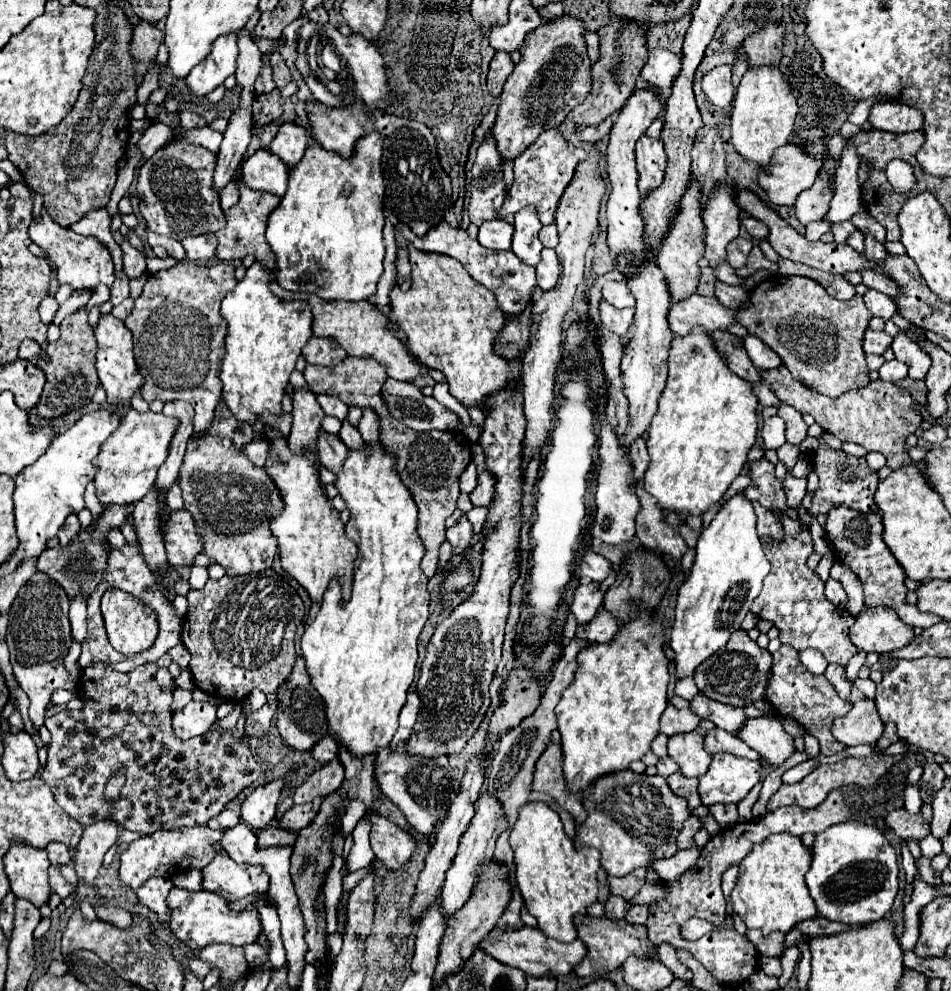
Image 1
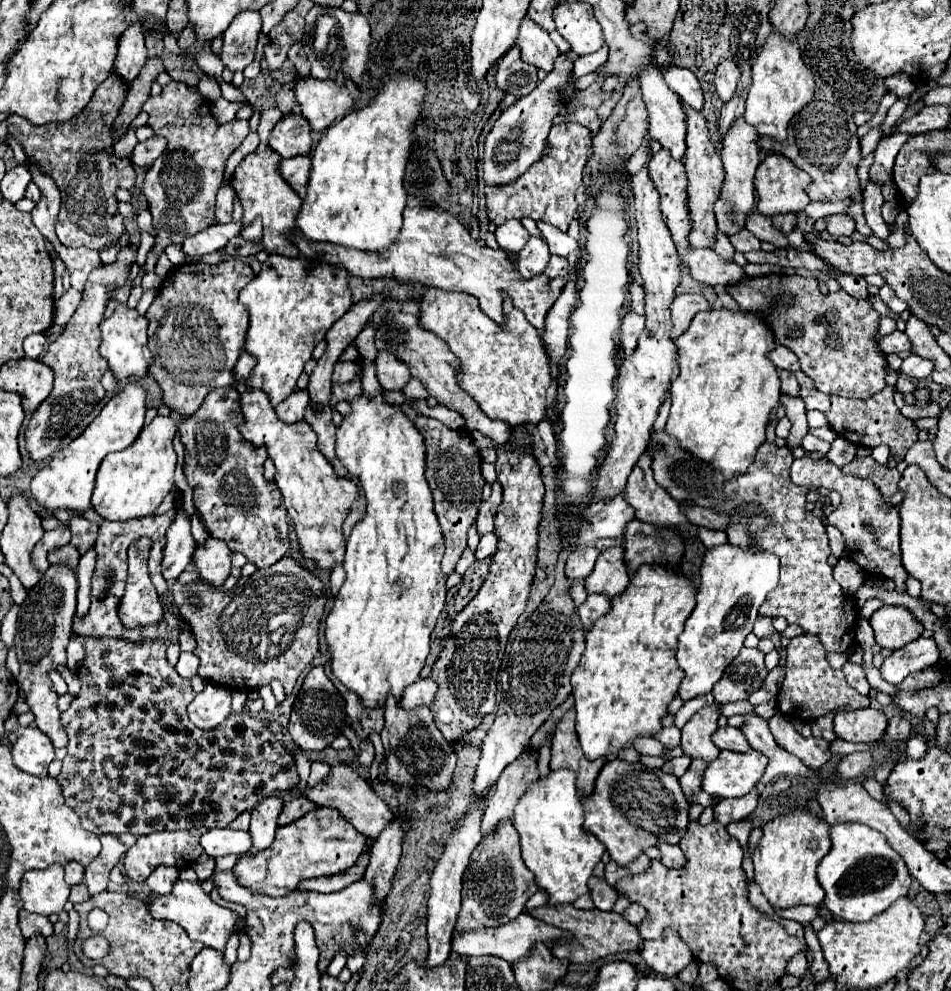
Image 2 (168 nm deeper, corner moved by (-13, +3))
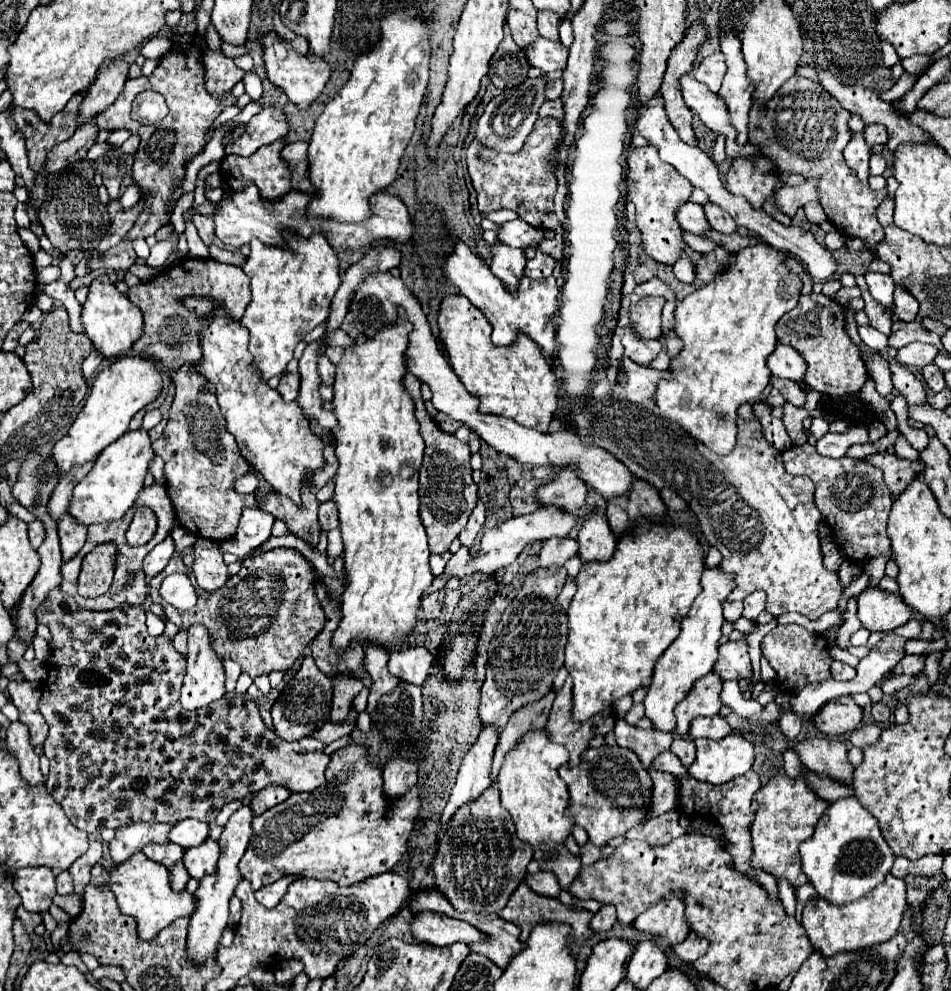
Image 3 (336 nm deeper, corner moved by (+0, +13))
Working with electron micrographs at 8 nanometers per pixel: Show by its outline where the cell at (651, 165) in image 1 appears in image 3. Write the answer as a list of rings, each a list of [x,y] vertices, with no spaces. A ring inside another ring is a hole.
[[[652,145],[632,149],[632,153],[628,157],[628,175],[626,177],[636,187],[636,193],[632,195],[632,203],[636,205],[636,225],[642,231],[644,251],[652,259],[666,263],[666,265],[674,265],[682,257],[682,251],[686,251],[690,261],[694,261],[694,265],[696,265],[704,253],[694,251],[684,241],[684,229],[678,227],[678,221],[676,221],[678,207],[682,207],[682,203],[690,201],[690,195],[694,191],[692,183],[686,181],[682,175],[678,175],[678,171],[674,171],[674,167],[670,167],[670,163],[664,163]]]

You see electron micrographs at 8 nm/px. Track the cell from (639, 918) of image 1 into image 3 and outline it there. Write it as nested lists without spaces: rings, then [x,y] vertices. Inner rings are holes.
[[[602,905],[600,911],[592,917],[590,927],[594,931],[608,931],[616,923],[616,909],[614,905]]]

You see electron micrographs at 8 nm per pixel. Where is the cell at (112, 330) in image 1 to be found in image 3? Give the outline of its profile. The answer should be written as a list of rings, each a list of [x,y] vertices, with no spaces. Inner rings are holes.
[[[100,275],[90,283],[88,299],[82,305],[82,325],[94,349],[100,351],[106,359],[114,359],[128,353],[136,339],[142,337],[142,311],[110,283],[108,275]]]

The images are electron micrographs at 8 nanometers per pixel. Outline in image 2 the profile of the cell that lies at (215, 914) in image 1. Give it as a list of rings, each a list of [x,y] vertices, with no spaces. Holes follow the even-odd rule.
[[[177,879],[173,883],[173,889],[171,893],[167,895],[151,895],[149,893],[149,903],[147,903],[147,909],[151,913],[153,919],[161,921],[161,919],[167,919],[167,921],[173,921],[177,925],[181,925],[185,929],[185,933],[193,939],[193,941],[199,941],[203,943],[205,947],[213,947],[213,949],[219,949],[223,951],[225,949],[225,943],[227,939],[231,937],[233,929],[241,927],[243,929],[243,923],[237,921],[237,915],[225,907],[219,907],[203,889],[199,883],[193,883],[193,881],[181,881]]]

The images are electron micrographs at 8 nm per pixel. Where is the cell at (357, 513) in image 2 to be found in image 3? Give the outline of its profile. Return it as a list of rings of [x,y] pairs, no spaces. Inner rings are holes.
[[[338,529],[329,531],[327,533],[327,540],[327,554],[333,558],[342,556],[344,545],[340,531]]]

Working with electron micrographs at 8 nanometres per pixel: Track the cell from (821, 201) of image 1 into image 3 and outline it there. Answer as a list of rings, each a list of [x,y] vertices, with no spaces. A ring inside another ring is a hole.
[[[782,93],[782,97],[776,95],[774,99],[770,99],[770,101],[764,103],[764,105],[760,105],[760,103],[754,103],[754,105],[752,105],[752,109],[750,109],[750,121],[748,121],[748,131],[750,131],[750,143],[754,143],[754,145],[762,151],[762,155],[772,157],[782,173],[786,173],[786,175],[788,175],[788,173],[798,173],[798,175],[802,175],[804,179],[818,179],[818,201],[820,201],[820,205],[824,207],[828,219],[836,225],[836,229],[838,229],[842,235],[846,235],[846,237],[860,237],[860,239],[866,239],[866,249],[872,251],[872,247],[874,247],[878,241],[884,239],[884,229],[882,229],[882,225],[880,225],[878,219],[876,219],[876,209],[878,209],[878,205],[884,201],[884,197],[886,197],[886,189],[882,189],[882,191],[872,191],[868,185],[860,185],[858,179],[856,179],[856,175],[854,175],[854,171],[850,171],[850,167],[844,163],[844,159],[842,159],[842,149],[846,147],[846,143],[850,141],[850,135],[852,135],[850,129],[848,129],[848,119],[850,119],[850,117],[848,117],[848,113],[844,113],[844,111],[816,109],[816,101],[784,101],[784,93]]]

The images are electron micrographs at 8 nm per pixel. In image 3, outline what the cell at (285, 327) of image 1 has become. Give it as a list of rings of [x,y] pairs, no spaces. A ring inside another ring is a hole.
[[[286,235],[290,251],[280,247],[264,247],[258,239],[250,243],[250,257],[244,263],[244,273],[250,277],[252,301],[246,307],[242,325],[250,331],[250,353],[262,381],[282,375],[292,359],[294,347],[308,331],[318,327],[330,311],[330,301],[340,287],[338,257],[322,235],[310,239]]]

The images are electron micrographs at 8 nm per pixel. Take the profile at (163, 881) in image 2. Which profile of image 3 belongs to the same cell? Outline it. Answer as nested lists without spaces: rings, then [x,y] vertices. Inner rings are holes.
[[[164,843],[164,845],[146,845],[142,849],[142,853],[156,861],[156,863],[162,863],[174,877],[174,881],[180,881],[180,885],[190,879],[184,863],[182,863],[182,855],[184,855],[184,849],[178,847],[176,843]]]

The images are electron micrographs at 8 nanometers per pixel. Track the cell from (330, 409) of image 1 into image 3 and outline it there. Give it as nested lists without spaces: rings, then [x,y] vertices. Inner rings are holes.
[[[320,355],[320,359],[318,359],[318,371],[320,371],[320,381],[322,381],[324,385],[332,385],[332,383],[334,383],[336,365],[334,365],[326,355]]]

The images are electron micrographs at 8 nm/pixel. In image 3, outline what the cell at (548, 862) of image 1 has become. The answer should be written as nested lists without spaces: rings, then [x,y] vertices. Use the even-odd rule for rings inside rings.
[[[542,729],[524,735],[524,739],[510,751],[510,755],[506,755],[498,775],[502,807],[510,813],[518,839],[534,847],[534,859],[540,865],[548,865],[558,857],[574,827],[574,819],[566,815],[570,799],[568,787],[558,775],[558,767],[564,763],[568,763],[566,747],[552,743]]]

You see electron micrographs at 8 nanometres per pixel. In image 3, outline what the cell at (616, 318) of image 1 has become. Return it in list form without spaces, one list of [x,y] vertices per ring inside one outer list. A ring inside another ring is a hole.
[[[622,327],[624,355],[628,355],[638,365],[648,365],[660,351],[660,343],[654,339],[638,339],[632,327]]]

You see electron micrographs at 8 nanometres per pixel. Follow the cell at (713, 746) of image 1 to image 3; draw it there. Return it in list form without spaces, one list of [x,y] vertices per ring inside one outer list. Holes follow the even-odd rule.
[[[720,715],[714,717],[698,717],[692,721],[690,725],[690,737],[698,739],[698,737],[706,737],[706,739],[722,739],[726,735],[732,733],[732,727],[728,725],[728,721]]]

